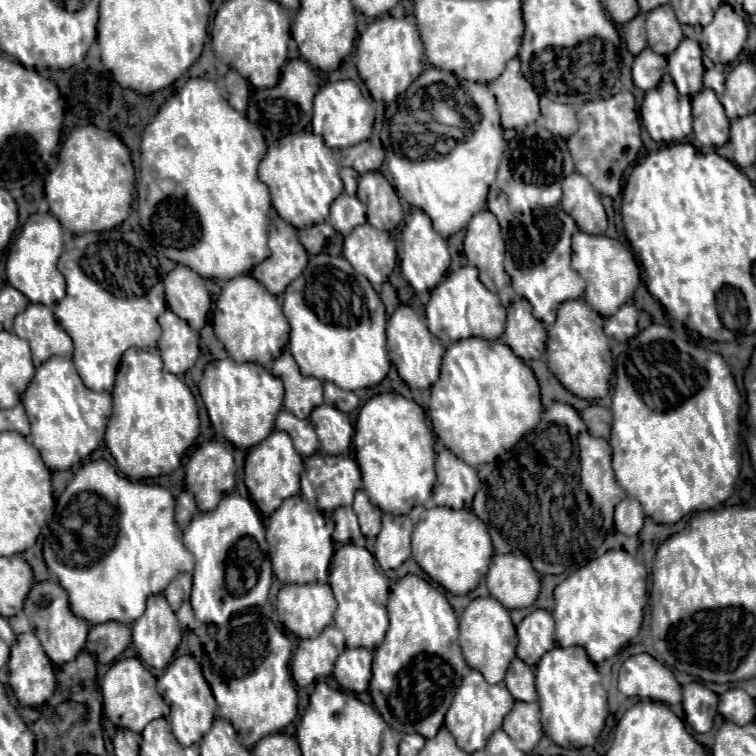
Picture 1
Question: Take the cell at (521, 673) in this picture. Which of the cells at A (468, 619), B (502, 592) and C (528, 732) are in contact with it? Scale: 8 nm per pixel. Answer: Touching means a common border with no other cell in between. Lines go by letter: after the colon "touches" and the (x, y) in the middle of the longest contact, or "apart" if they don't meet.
A: touches (507, 668)
B: apart
C: touches (525, 701)

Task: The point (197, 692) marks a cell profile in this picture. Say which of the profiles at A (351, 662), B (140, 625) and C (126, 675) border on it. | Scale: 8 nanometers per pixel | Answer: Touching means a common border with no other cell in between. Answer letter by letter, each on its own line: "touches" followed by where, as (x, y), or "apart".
A: apart
B: touches (167, 665)
C: touches (162, 697)

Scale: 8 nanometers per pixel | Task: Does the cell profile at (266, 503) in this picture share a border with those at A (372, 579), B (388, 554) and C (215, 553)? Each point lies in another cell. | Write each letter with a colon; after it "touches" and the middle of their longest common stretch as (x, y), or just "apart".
A: apart
B: apart
C: touches (255, 505)

